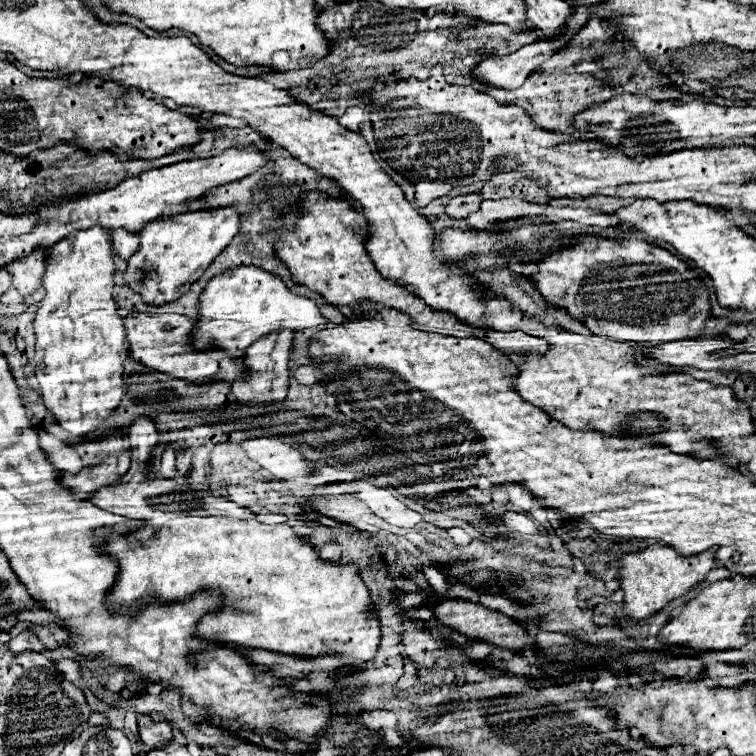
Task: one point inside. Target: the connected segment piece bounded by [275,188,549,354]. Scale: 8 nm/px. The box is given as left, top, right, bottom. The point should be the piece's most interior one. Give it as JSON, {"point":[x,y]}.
{"point":[326,251]}

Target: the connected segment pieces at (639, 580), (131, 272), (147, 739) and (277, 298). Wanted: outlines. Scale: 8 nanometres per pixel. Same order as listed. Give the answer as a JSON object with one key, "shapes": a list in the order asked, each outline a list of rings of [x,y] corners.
{"shapes":[[[[653,544],[641,552],[631,552],[621,556],[621,588],[625,592],[625,612],[635,620],[643,620],[661,608],[665,608],[671,600],[681,598],[689,592],[691,586],[705,580],[707,572],[715,566],[715,556],[711,556],[715,548],[705,550],[695,556],[679,556],[671,546]]],[[[237,204],[183,212],[173,218],[155,220],[139,232],[141,246],[127,262],[125,282],[143,296],[147,304],[165,304],[183,296],[191,282],[207,270],[207,266],[223,252],[223,248],[239,232],[241,214]]],[[[139,714],[139,738],[141,742],[147,744],[147,748],[157,748],[159,744],[165,744],[173,738],[171,734],[171,726],[167,722],[157,722],[147,714]]],[[[239,266],[213,276],[203,290],[203,300],[199,304],[199,318],[193,334],[195,348],[205,350],[209,346],[219,346],[223,350],[245,350],[259,338],[275,330],[303,330],[325,326],[327,320],[321,316],[315,300],[303,298],[291,292],[283,278],[271,274],[257,266]]]]}

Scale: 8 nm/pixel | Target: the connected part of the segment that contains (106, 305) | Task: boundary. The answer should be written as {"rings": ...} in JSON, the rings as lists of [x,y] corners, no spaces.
{"rings":[[[91,226],[87,230],[79,230],[67,236],[65,240],[59,240],[55,246],[51,246],[49,256],[45,258],[45,272],[41,284],[41,288],[45,290],[45,298],[39,302],[33,320],[37,336],[35,376],[39,380],[47,410],[51,410],[57,422],[73,436],[85,436],[89,432],[95,432],[101,420],[119,406],[123,396],[121,356],[127,350],[127,338],[125,338],[125,324],[119,318],[117,304],[113,300],[115,264],[111,248],[113,248],[111,230]]]}

